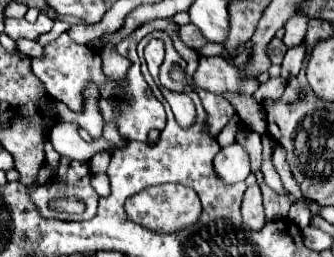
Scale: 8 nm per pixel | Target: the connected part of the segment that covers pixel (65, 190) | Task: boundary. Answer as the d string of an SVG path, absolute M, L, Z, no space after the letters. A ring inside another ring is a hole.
M62 158L60 168L54 172L48 184L34 184L34 202L38 202L38 208L42 208L42 214L46 214L48 218L58 218L58 214L62 214L62 220L90 220L96 214L98 194L90 186L88 166L82 166L82 162L78 160ZM70 196L80 198L86 204L86 210L82 214L68 214L50 208L52 200Z

